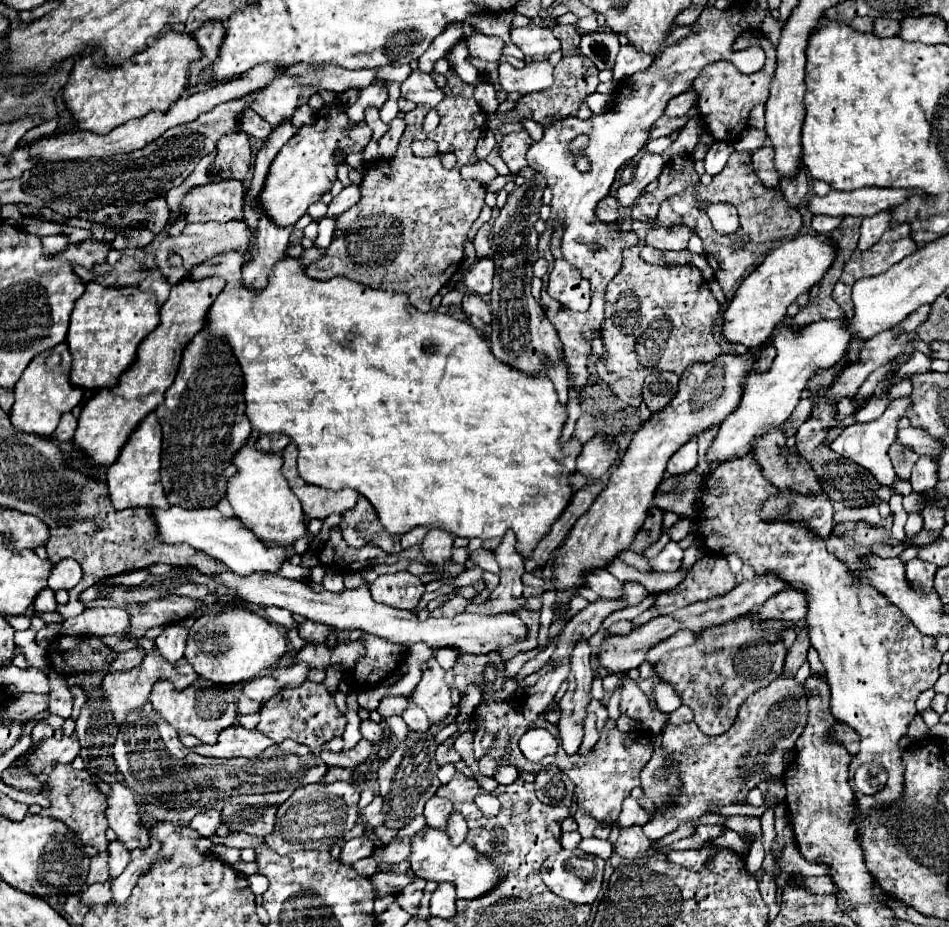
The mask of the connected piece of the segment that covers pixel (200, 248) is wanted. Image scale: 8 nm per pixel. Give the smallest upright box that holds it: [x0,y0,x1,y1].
[153,221,251,285]

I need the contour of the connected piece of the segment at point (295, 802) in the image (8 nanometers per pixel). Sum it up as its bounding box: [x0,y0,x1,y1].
[267,783,359,853]

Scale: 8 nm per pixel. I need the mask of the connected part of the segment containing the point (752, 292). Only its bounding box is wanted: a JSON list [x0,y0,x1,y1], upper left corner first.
[721,235,835,349]

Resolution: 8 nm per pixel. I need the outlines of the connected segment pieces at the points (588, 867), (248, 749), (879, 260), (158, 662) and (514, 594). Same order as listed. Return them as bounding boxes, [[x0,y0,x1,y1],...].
[[541,849,605,905],[193,725,273,759],[833,225,917,319],[101,651,197,725],[465,533,525,615]]

